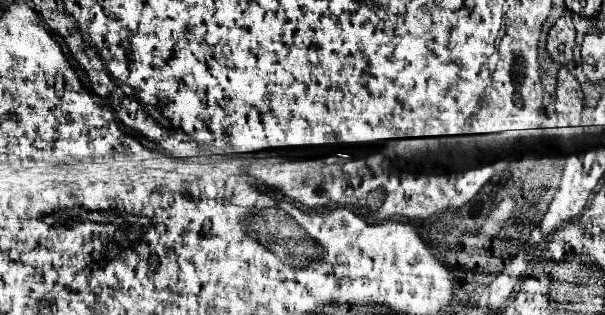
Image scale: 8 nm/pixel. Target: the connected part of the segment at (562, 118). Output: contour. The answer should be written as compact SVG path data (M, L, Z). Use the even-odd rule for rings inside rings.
M562 65L558 71L556 83L556 113L558 125L578 125L578 117L582 111L582 87L576 77Z

